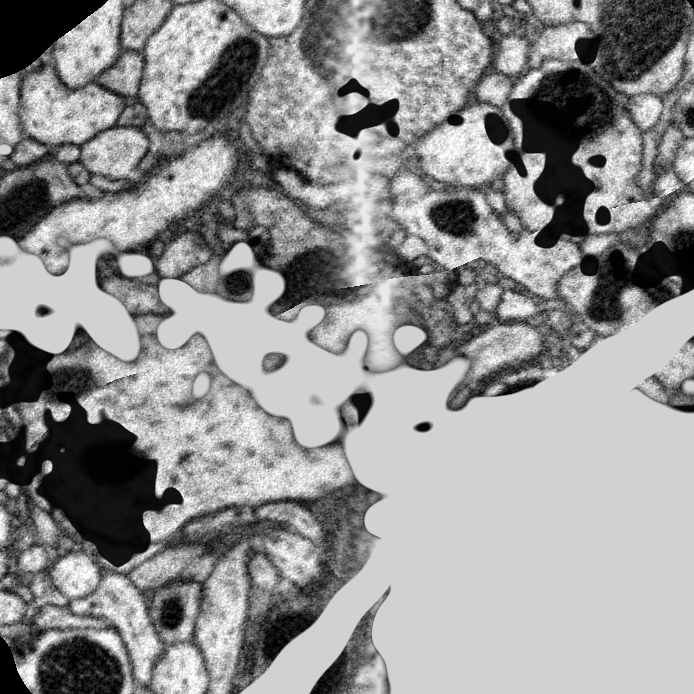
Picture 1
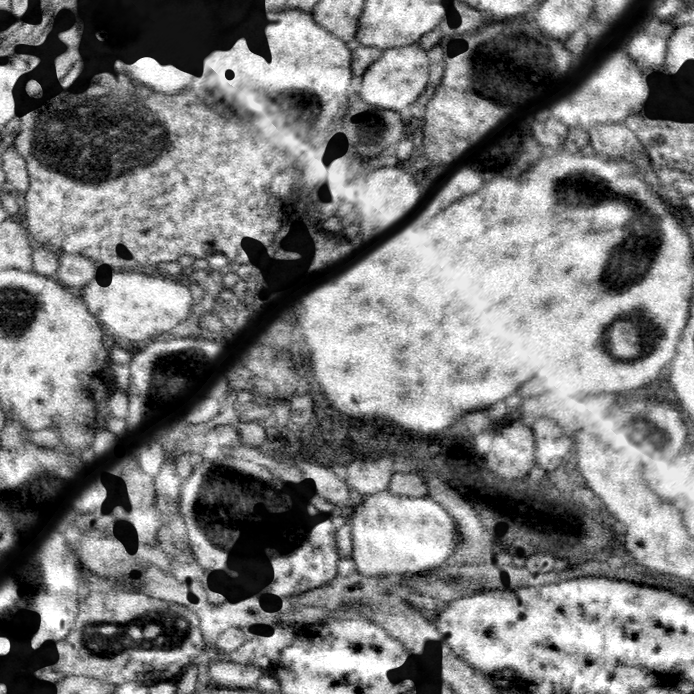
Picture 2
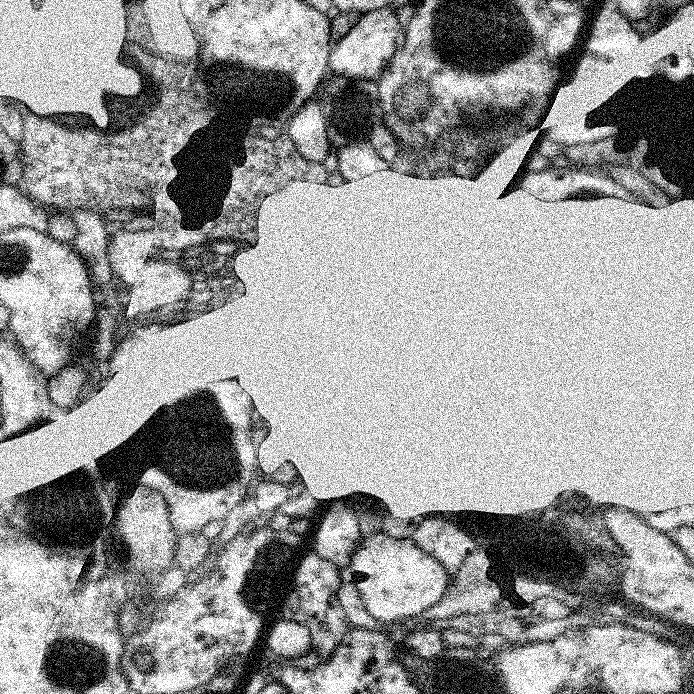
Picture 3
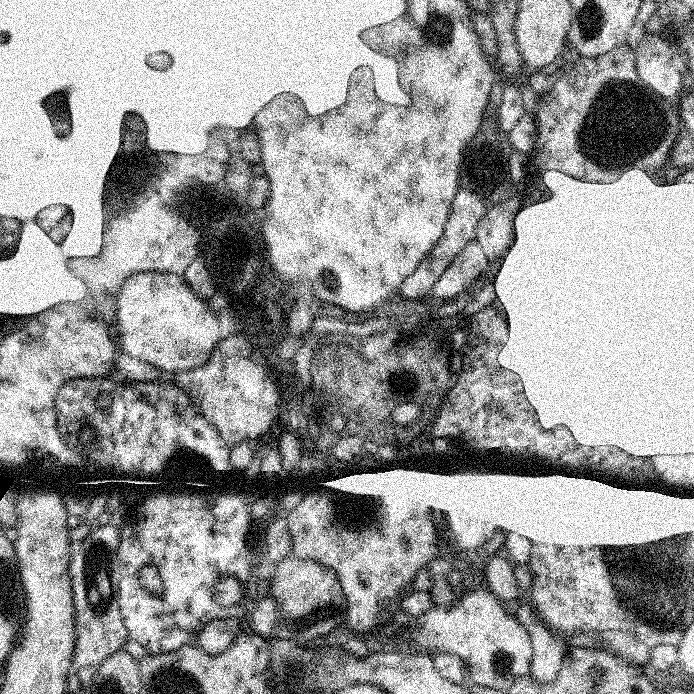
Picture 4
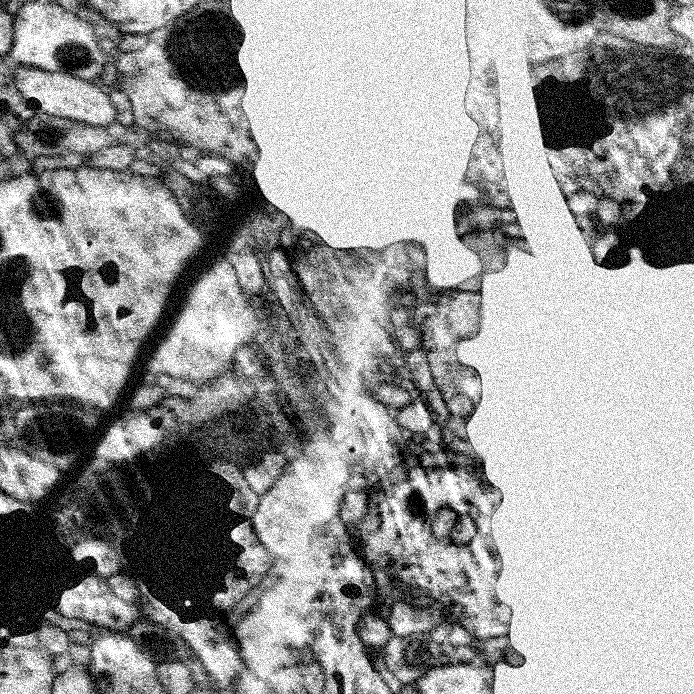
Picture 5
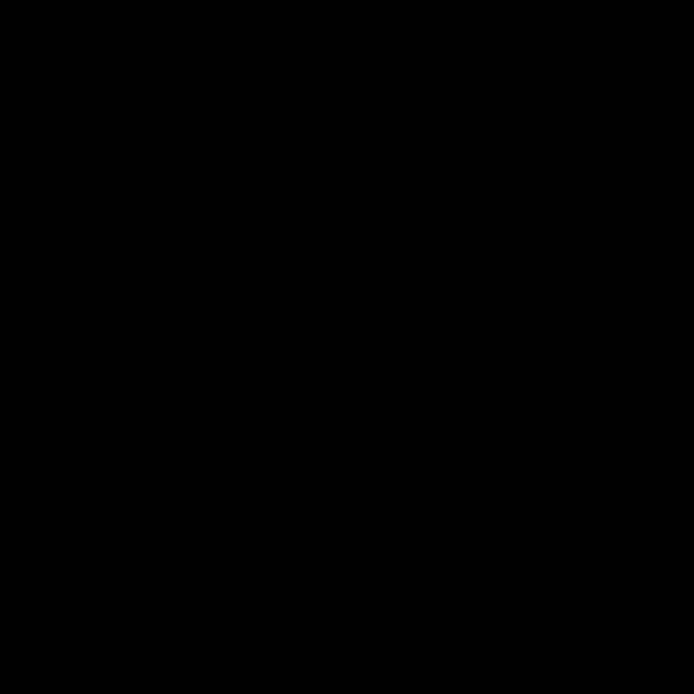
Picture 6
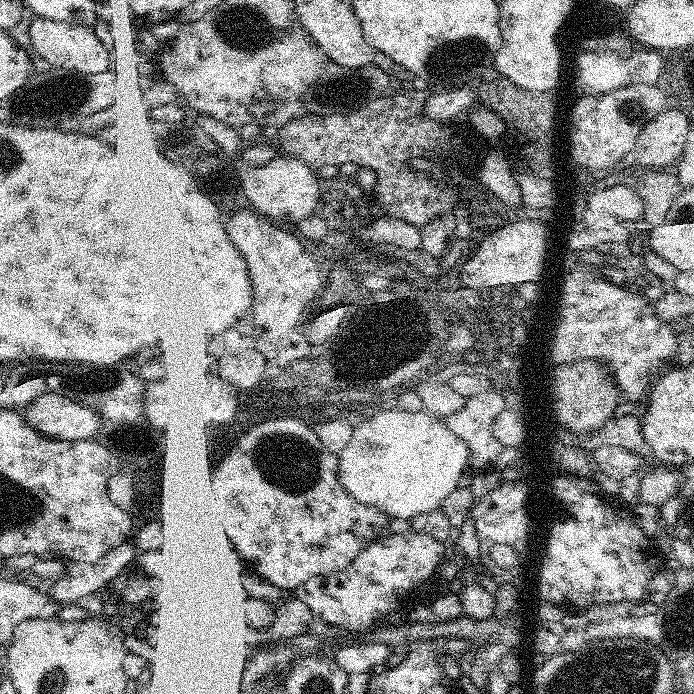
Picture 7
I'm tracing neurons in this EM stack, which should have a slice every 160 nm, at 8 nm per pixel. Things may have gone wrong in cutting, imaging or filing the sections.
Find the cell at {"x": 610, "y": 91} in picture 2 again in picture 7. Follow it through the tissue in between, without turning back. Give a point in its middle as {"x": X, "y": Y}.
{"x": 68, "y": 46}

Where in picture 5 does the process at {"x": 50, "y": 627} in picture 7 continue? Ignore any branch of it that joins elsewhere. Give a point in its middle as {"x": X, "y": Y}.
{"x": 15, "y": 690}

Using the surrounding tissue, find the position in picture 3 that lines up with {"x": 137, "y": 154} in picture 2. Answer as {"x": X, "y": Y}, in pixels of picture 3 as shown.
{"x": 138, "y": 115}

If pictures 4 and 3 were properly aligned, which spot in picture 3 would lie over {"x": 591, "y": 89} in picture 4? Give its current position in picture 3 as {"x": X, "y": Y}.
{"x": 521, "y": 51}

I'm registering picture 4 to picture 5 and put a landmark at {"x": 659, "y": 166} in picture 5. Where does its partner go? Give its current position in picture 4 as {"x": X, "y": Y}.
{"x": 581, "y": 605}

